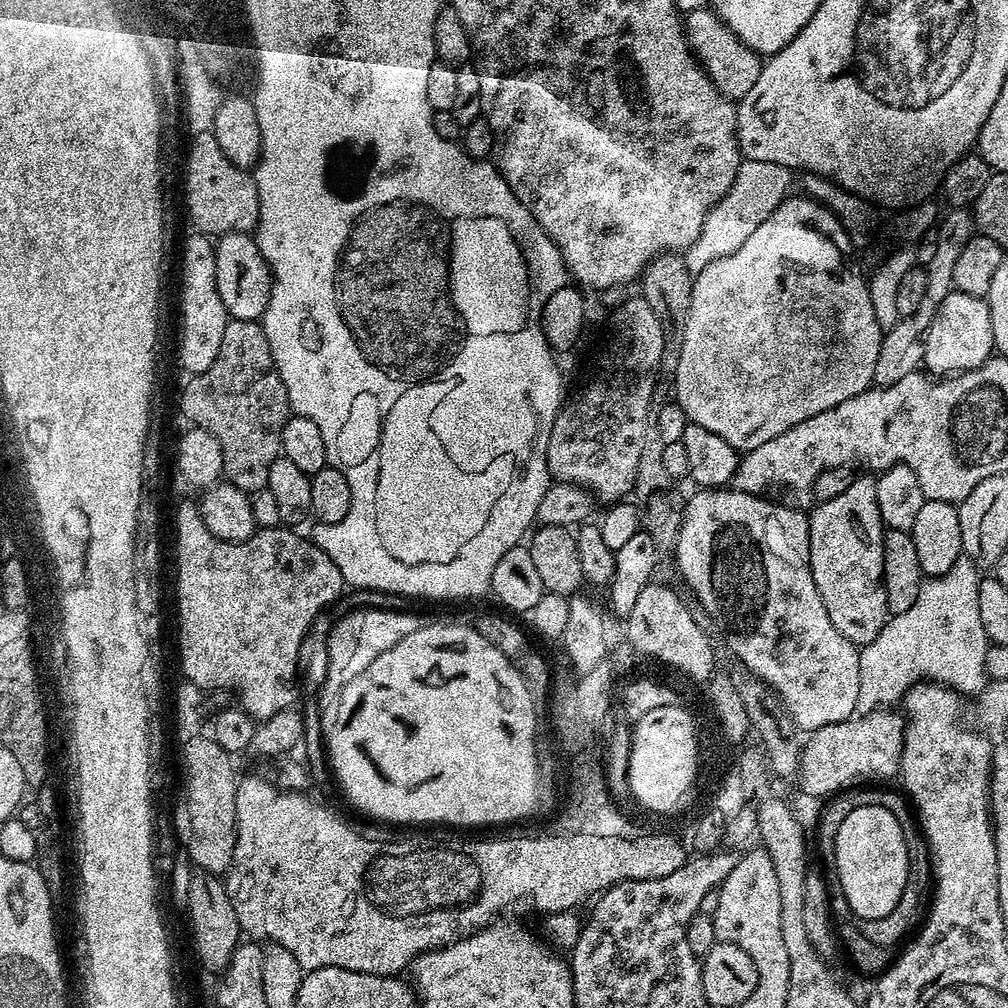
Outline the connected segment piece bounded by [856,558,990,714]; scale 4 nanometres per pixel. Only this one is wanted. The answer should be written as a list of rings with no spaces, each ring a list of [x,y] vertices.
[[[961,558],[941,576],[927,577],[918,590],[918,599],[910,610],[892,616],[874,642],[860,648],[858,662],[858,702],[856,712],[879,712],[899,701],[908,689],[921,682],[935,682],[954,688],[961,694],[978,694],[989,683],[986,670],[986,650],[990,643],[982,626],[982,614],[978,614],[978,586],[982,579],[975,564]]]

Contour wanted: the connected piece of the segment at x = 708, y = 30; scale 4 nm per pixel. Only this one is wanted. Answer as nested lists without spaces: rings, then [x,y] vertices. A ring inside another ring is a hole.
[[[708,6],[687,13],[684,18],[684,29],[693,55],[699,60],[715,88],[733,102],[745,97],[751,87],[758,82],[761,74],[763,59],[760,54],[741,42]]]

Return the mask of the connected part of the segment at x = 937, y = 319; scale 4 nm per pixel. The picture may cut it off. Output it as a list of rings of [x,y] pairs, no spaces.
[[[955,290],[946,294],[946,298],[942,298],[934,314],[934,322],[930,322],[923,367],[933,377],[943,378],[957,372],[974,370],[986,363],[992,355],[994,355],[994,330],[990,322],[987,299]]]

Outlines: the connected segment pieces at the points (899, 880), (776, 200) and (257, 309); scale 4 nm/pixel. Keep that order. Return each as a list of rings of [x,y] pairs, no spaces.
[[[882,804],[855,805],[850,810],[850,814],[846,814],[846,822],[842,822],[842,826],[838,826],[834,847],[836,847],[834,867],[842,882],[842,890],[851,915],[860,916],[859,919],[865,921],[877,920],[890,914],[890,910],[894,910],[894,906],[898,906],[898,898],[902,898],[902,890],[906,886],[906,874],[910,863],[910,846],[904,841],[904,831],[898,822],[896,813],[891,812]]]
[[[743,159],[735,174],[734,182],[726,195],[711,208],[710,214],[702,224],[702,231],[694,243],[685,249],[684,259],[686,266],[692,275],[696,275],[706,268],[710,262],[725,257],[738,250],[754,234],[758,228],[770,216],[784,199],[787,199],[790,188],[790,180],[793,176],[791,169],[774,162],[758,162],[757,159]]]
[[[231,232],[215,241],[216,261],[214,274],[218,282],[218,298],[226,306],[229,317],[234,320],[255,320],[263,317],[268,309],[272,293],[272,270],[264,261],[255,239],[246,232]]]

